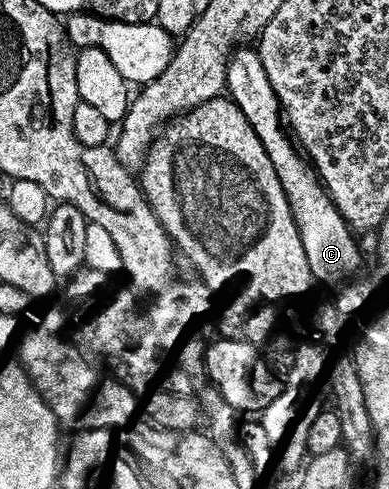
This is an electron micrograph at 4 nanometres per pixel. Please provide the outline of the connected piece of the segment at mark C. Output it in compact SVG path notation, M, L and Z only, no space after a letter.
M236 47L228 58L226 93L249 120L250 127L257 133L274 171L277 172L278 182L290 205L302 248L305 249L305 258L309 262L312 279L318 283L341 282L353 275L361 264L359 248L353 238L354 233L337 212L314 171L307 167L304 157L298 153L296 145L285 129L279 100L273 92L272 85L269 84L258 51L252 47L251 49L241 47Z

